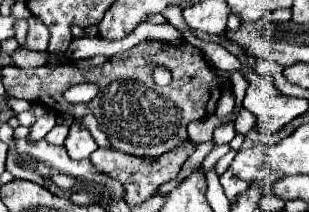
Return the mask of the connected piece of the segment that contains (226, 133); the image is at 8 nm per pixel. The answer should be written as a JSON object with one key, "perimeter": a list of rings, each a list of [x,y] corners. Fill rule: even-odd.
{"perimeter":[[[224,124],[220,128],[216,128],[214,132],[214,146],[220,146],[220,144],[228,144],[232,138],[234,138],[234,124]]]}

